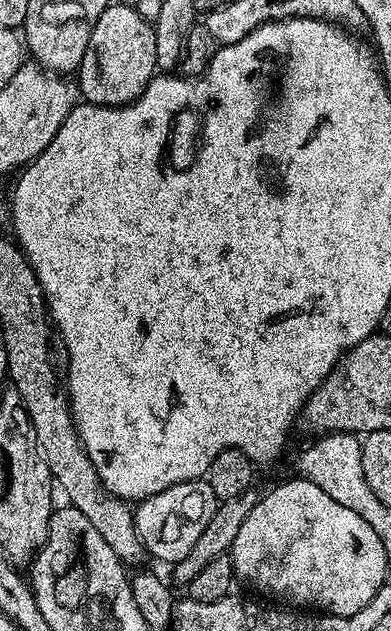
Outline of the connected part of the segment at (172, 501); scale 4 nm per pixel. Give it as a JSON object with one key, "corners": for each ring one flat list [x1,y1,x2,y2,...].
{"corners":[[206,480,173,484,173,488,165,488,157,492,157,496,144,498,134,507,135,527,143,541,143,549,159,562,174,564,189,556,193,544,205,532,205,524,213,520,213,512,218,508,220,499,215,497,213,488]]}

